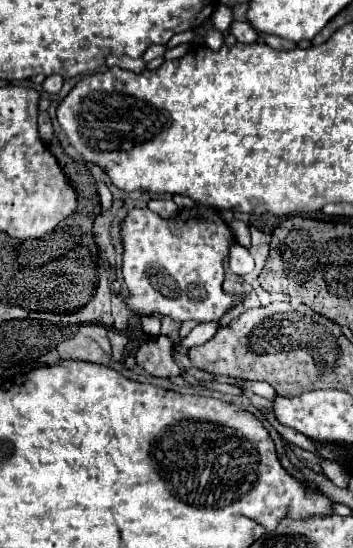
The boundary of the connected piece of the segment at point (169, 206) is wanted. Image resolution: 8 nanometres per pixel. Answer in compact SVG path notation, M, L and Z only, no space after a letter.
M152 200L152 202L148 204L148 208L150 208L152 212L156 212L160 218L172 218L172 216L176 216L178 210L180 210L172 200Z

